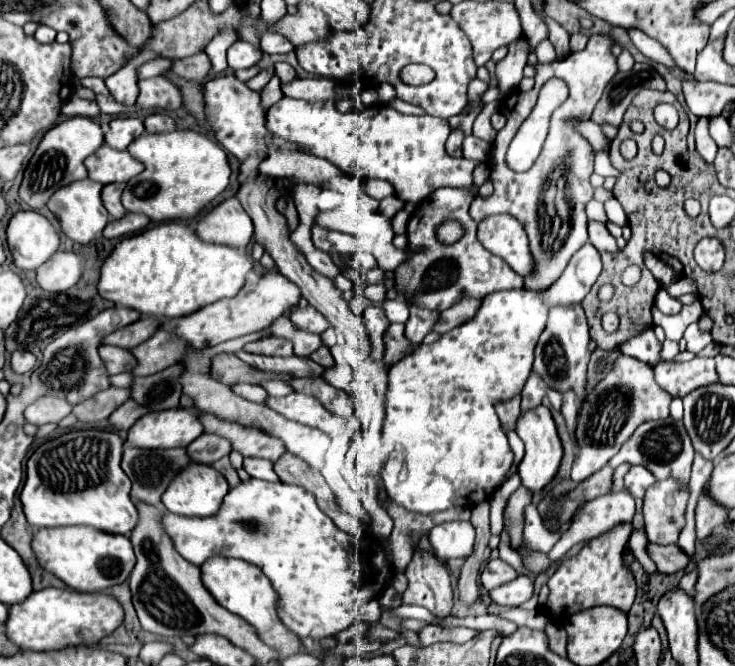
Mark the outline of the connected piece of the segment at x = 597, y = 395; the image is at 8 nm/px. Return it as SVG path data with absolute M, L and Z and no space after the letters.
M619 354L611 372L595 388L591 388L581 402L575 428L575 462L571 478L575 482L583 482L601 470L611 460L611 456L619 452L621 444L631 438L631 432L635 432L643 420L659 420L669 416L669 404L671 394L667 394L655 382L651 364L645 364L633 356Z

